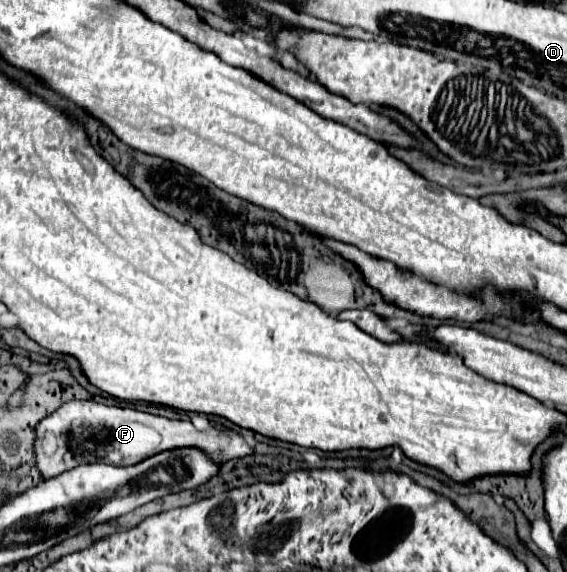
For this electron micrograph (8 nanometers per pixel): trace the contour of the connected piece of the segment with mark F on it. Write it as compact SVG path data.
M93 400L67 402L57 412L53 412L53 416L41 420L35 432L35 458L45 478L59 476L83 464L131 466L175 448L199 448L219 466L255 452L239 434L231 430L197 430L189 420L169 420L129 406L105 406Z

